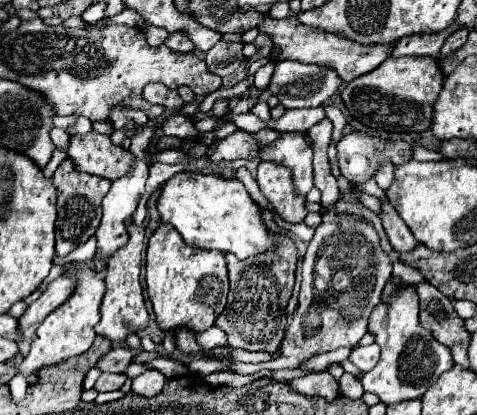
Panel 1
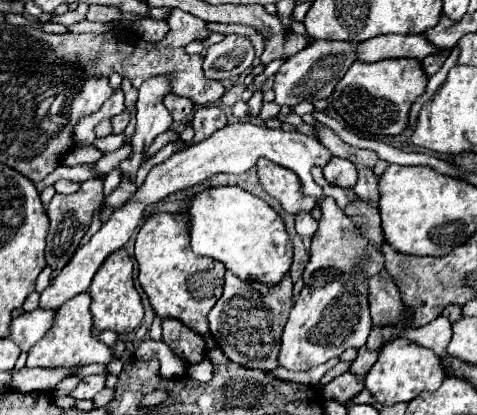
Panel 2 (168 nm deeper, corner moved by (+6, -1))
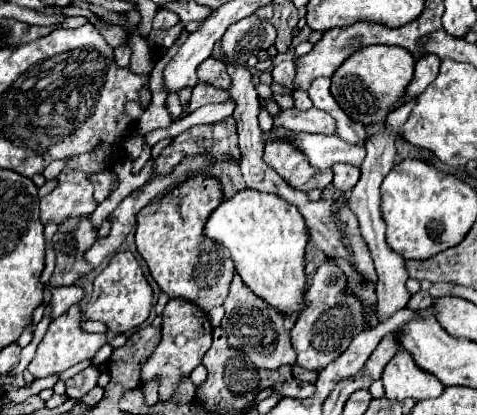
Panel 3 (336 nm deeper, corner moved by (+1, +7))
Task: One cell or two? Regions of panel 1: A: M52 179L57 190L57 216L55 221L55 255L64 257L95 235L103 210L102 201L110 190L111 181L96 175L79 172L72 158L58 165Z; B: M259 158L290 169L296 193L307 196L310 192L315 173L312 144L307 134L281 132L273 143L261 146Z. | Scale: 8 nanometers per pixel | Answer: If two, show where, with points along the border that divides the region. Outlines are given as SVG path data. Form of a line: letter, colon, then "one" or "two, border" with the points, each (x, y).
A: one
B: one

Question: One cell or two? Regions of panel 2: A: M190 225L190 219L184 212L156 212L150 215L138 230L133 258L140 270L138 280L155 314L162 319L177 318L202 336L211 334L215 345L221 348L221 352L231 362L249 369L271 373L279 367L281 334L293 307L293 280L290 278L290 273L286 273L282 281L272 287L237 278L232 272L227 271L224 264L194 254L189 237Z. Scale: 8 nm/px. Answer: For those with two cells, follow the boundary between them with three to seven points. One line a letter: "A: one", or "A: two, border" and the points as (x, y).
A: two, border (227, 271), (224, 274), (221, 294), (207, 313), (206, 319), (209, 332)

